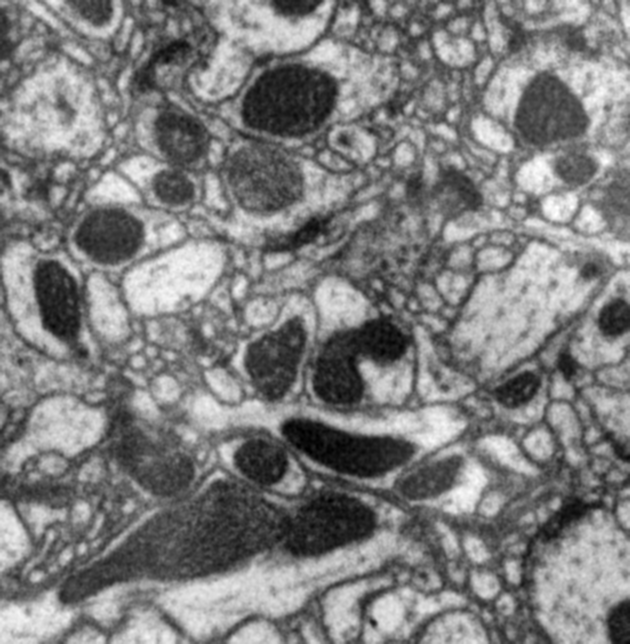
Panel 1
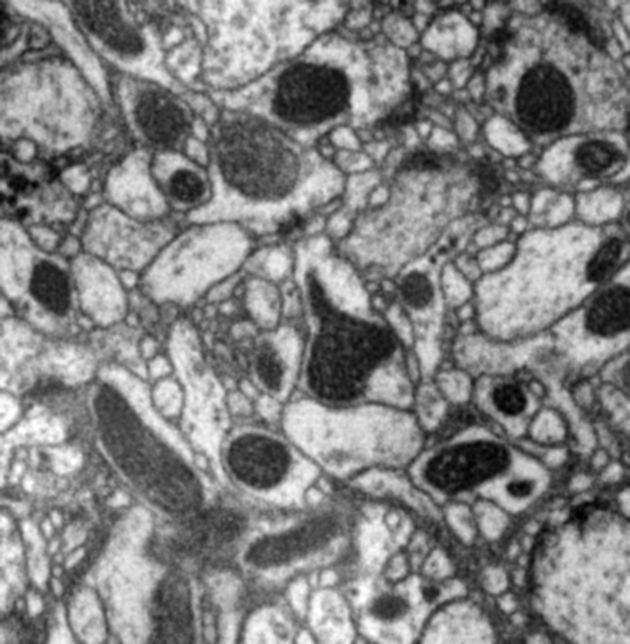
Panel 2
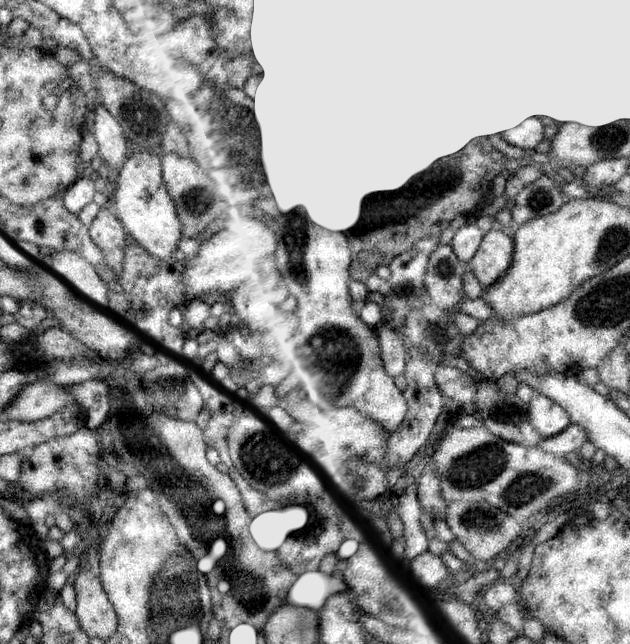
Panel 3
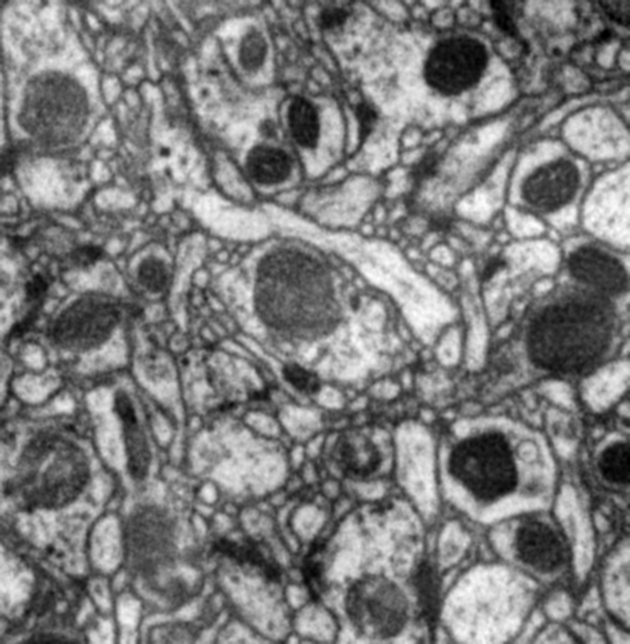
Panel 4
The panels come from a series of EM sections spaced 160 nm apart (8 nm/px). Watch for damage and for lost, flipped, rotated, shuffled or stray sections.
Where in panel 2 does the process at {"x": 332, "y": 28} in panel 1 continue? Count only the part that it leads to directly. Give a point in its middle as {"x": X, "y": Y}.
{"x": 362, "y": 3}

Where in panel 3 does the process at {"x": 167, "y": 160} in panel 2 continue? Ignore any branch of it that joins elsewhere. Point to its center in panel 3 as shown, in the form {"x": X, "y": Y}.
{"x": 198, "y": 202}

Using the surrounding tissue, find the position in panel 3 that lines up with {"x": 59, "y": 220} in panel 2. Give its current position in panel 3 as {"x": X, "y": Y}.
{"x": 55, "y": 237}

